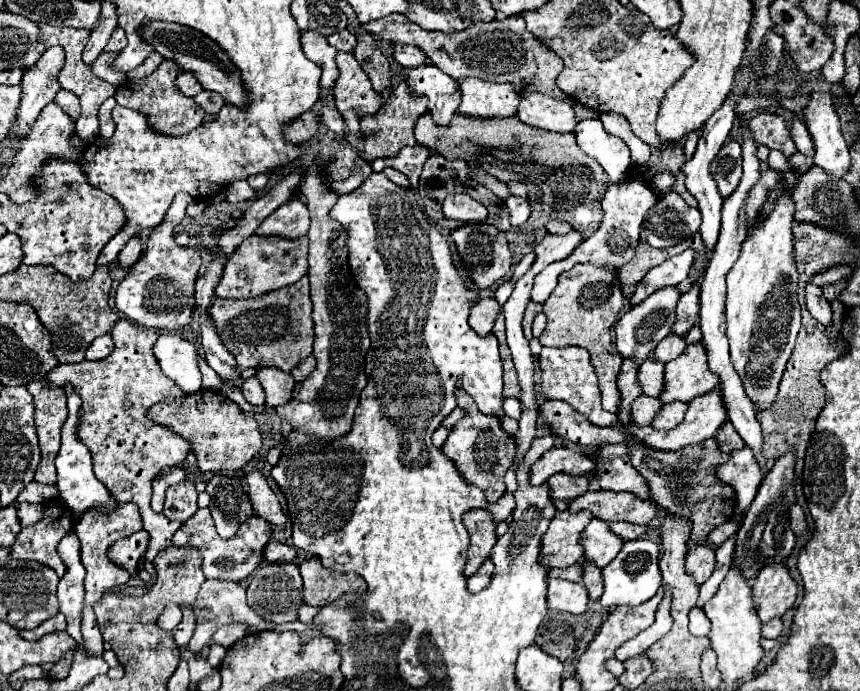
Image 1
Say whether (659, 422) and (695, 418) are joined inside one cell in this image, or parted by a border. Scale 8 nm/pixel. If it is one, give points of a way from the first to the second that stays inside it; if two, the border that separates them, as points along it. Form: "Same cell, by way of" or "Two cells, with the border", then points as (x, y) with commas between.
Two cells, with the border (655, 429), (671, 431), (672, 428), (675, 428), (684, 420), (689, 403)

